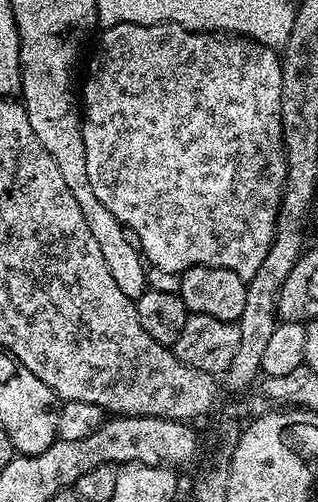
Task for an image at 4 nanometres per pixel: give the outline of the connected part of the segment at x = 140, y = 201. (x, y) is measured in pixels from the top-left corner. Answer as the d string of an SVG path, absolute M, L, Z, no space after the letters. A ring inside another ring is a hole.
M117 22L115 26L107 27L103 33L88 62L84 90L82 86L82 140L86 144L86 176L90 176L90 188L94 188L94 196L98 196L98 200L102 200L102 204L110 208L110 212L114 212L116 219L131 231L143 257L152 266L175 274L192 266L217 266L230 268L230 272L245 280L252 278L262 265L262 260L266 260L266 252L270 252L286 180L286 156L280 119L281 55L273 47L253 42L250 38L187 30L175 26L173 22Z

